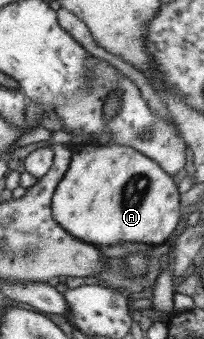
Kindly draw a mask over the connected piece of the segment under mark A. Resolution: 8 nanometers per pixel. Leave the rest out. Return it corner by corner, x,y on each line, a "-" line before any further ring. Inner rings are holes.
89,144
72,153
69,170
52,200
54,219
73,236
92,245
141,242
155,246
173,241
181,220
177,179
158,161
123,144

